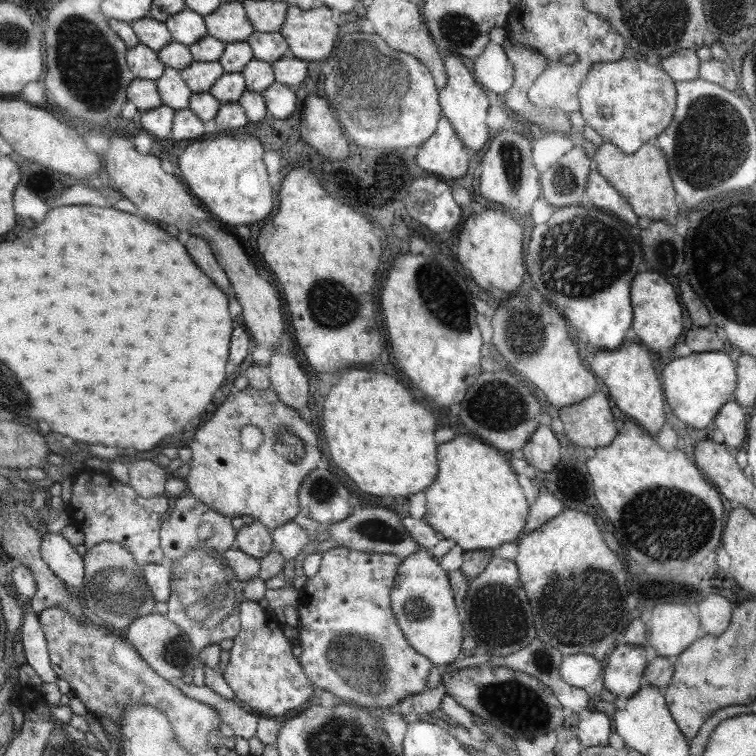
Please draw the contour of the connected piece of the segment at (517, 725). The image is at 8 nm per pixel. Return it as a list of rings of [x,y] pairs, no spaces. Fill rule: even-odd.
[[[480,666],[453,669],[442,674],[442,681],[449,694],[476,716],[482,716],[490,725],[516,740],[536,740],[541,735],[563,726],[564,706],[548,685],[525,672],[518,672],[506,666]]]

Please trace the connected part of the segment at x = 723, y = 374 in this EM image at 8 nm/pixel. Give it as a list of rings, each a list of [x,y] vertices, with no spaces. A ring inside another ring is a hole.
[[[724,351],[691,353],[672,360],[662,370],[666,400],[669,401],[673,420],[684,422],[684,428],[700,428],[717,418],[728,398],[736,388],[736,366]]]

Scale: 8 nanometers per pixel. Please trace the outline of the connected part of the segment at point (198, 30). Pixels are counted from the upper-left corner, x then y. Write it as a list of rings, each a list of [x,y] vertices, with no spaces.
[[[186,8],[165,20],[174,41],[190,46],[207,35],[207,28],[203,16]]]

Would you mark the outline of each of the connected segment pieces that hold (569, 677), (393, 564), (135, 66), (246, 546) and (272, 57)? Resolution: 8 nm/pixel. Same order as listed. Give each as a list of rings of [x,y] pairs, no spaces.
[[[584,653],[564,656],[560,676],[569,686],[584,689],[603,676],[604,662]]]
[[[334,547],[328,551],[324,551],[322,555],[322,562],[319,566],[319,571],[316,576],[309,578],[306,585],[300,590],[300,599],[297,602],[297,609],[299,614],[299,641],[302,642],[299,647],[299,659],[302,662],[302,668],[305,668],[305,674],[308,676],[310,682],[314,687],[332,692],[336,698],[340,698],[342,702],[350,702],[357,706],[368,706],[368,710],[378,709],[379,713],[387,711],[389,706],[398,704],[412,694],[420,694],[427,689],[428,674],[430,668],[433,666],[433,661],[429,657],[425,657],[422,653],[410,644],[405,633],[402,632],[401,626],[397,622],[397,617],[393,612],[392,592],[394,583],[397,582],[398,567],[402,564],[402,559],[396,555],[387,555],[386,553],[366,554],[358,550],[350,550],[350,548]]]
[[[140,42],[129,48],[128,63],[136,78],[154,82],[165,74],[165,68],[168,67],[160,60],[160,53]]]
[[[261,522],[243,525],[237,532],[238,549],[252,558],[263,559],[272,550],[272,536]]]
[[[255,30],[247,40],[254,52],[254,59],[274,64],[283,59],[286,50],[290,50],[288,41],[280,32],[258,32]]]

